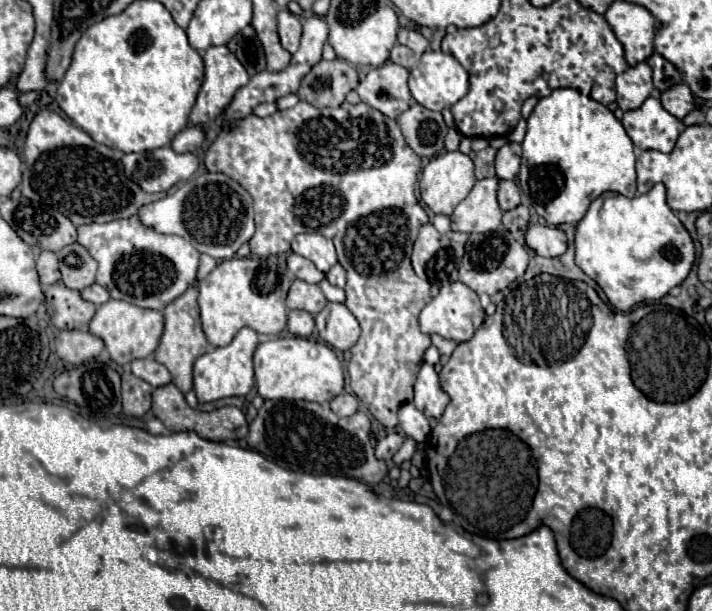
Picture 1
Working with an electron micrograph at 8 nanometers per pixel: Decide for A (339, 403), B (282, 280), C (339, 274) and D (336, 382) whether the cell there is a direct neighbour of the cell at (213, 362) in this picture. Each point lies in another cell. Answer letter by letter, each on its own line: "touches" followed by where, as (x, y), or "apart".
A: apart
B: touches (236, 334)
C: apart
D: touches (252, 363)

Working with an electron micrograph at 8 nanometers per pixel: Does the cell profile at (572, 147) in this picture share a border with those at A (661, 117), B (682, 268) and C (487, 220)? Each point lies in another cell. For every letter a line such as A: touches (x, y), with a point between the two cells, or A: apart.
A: touches (627, 135)
B: touches (602, 194)
C: apart

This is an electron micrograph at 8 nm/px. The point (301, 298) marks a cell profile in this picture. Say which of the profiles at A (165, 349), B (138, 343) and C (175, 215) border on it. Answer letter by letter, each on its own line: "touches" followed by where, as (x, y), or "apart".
A: apart
B: apart
C: apart

